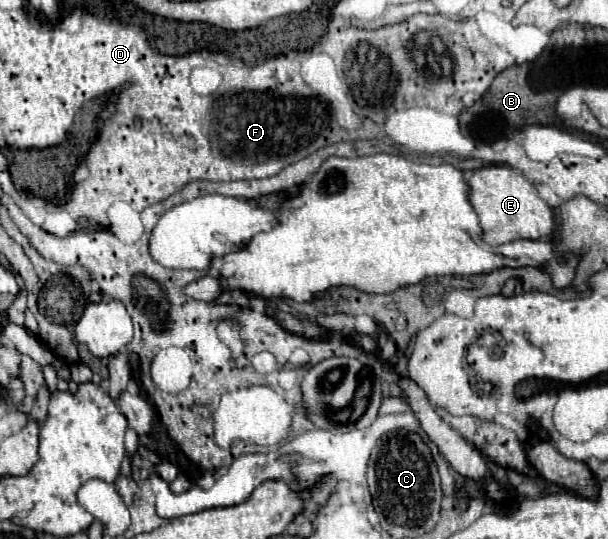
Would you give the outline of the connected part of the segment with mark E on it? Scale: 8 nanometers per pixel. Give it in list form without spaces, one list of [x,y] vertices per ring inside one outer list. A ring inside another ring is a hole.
[[[483,166],[471,174],[469,202],[479,216],[483,240],[487,244],[505,244],[513,240],[539,240],[555,232],[553,208],[537,196],[535,186],[509,166]]]

